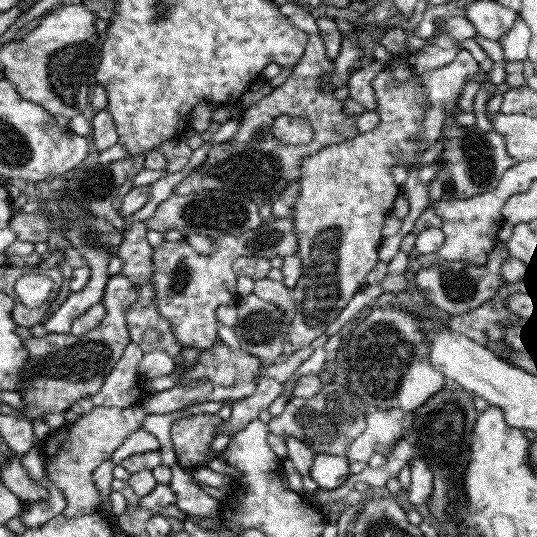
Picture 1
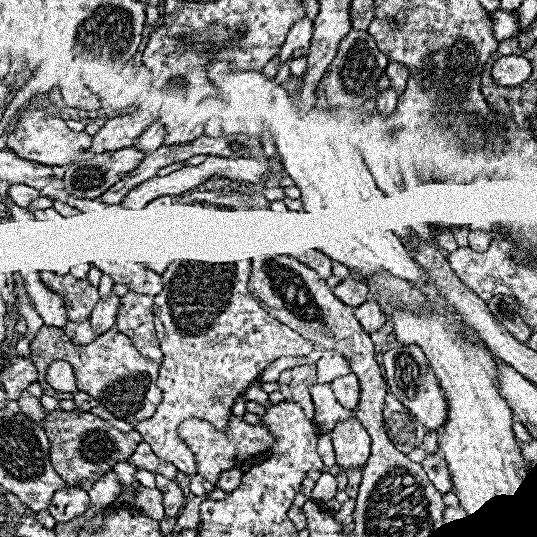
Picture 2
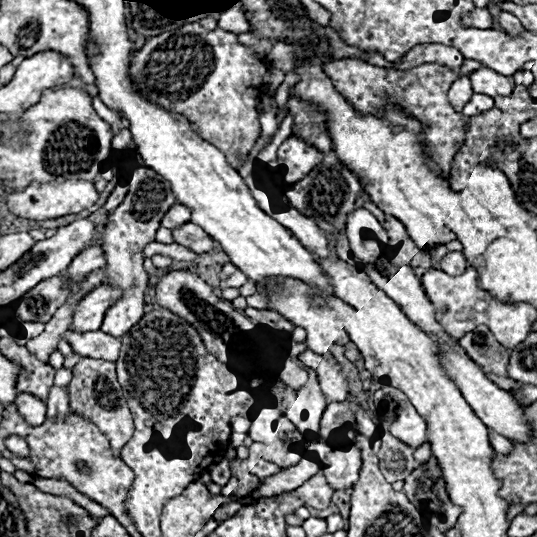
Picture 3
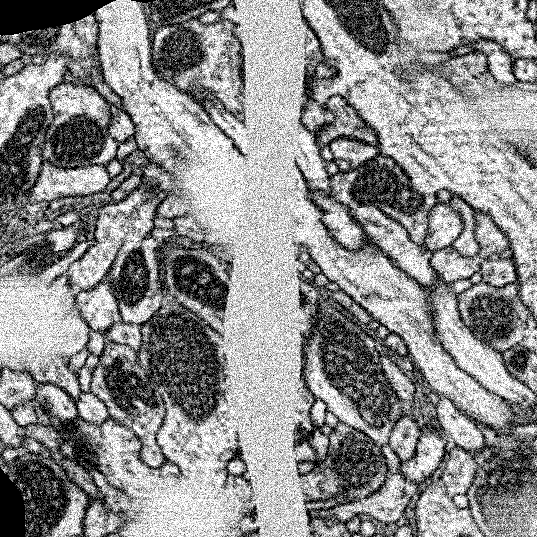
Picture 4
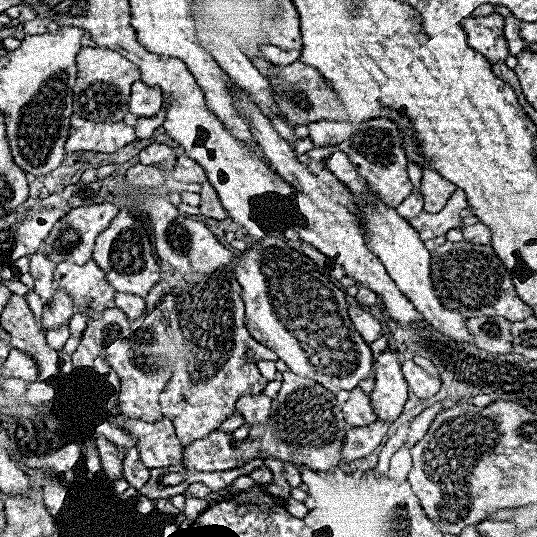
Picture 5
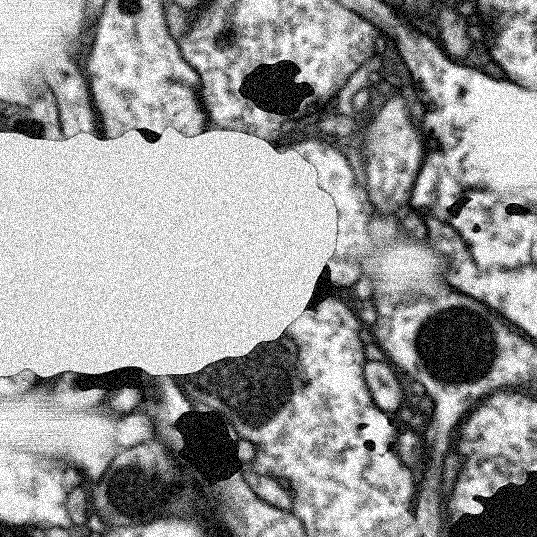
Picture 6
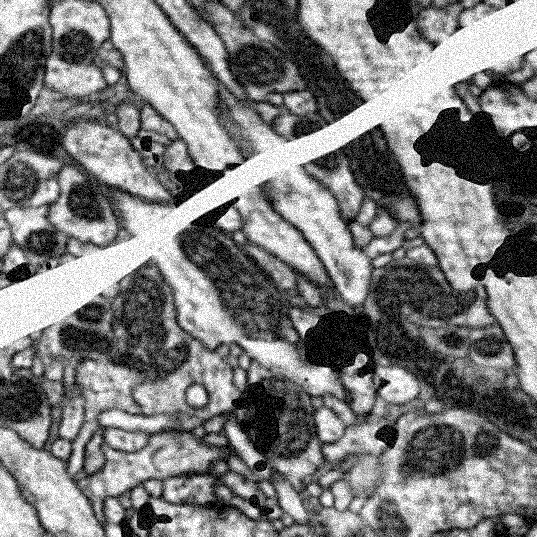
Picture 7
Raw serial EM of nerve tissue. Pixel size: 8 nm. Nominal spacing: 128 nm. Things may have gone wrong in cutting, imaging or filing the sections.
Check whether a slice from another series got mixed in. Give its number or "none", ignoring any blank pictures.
6

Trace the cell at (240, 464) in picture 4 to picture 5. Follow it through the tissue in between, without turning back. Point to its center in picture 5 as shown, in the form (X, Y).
(230, 425)

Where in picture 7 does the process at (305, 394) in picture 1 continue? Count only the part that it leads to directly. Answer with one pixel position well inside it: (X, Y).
(330, 428)

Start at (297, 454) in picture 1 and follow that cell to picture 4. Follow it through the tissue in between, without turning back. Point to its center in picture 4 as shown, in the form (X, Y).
(342, 365)

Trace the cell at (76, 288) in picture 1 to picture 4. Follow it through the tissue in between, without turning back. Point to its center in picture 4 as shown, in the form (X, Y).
(122, 227)

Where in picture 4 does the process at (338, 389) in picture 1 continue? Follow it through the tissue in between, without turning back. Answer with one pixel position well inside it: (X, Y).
(458, 477)

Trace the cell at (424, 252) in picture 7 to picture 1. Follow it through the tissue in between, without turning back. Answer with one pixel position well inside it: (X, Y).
(429, 242)

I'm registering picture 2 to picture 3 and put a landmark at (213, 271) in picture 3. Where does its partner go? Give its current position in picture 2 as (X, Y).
(256, 168)

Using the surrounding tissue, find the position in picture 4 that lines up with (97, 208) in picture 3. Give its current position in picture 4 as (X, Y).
(103, 196)

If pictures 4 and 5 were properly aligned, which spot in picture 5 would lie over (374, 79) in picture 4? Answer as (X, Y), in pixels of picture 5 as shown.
(356, 54)

